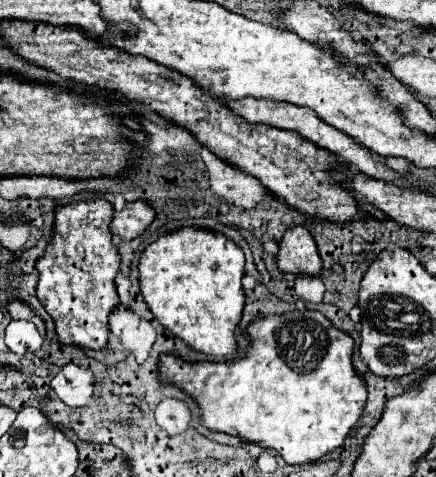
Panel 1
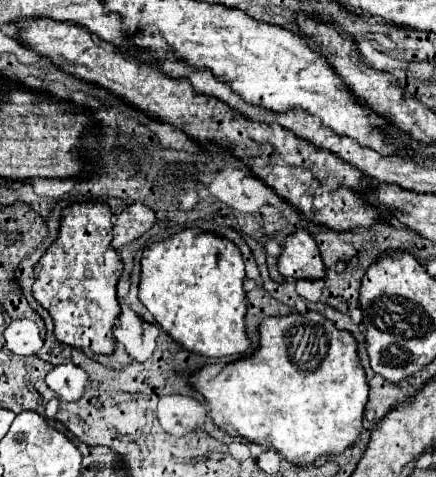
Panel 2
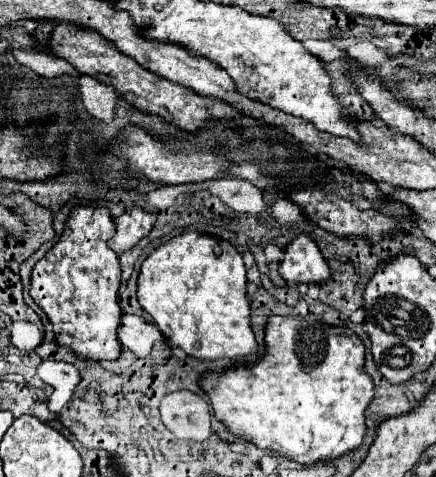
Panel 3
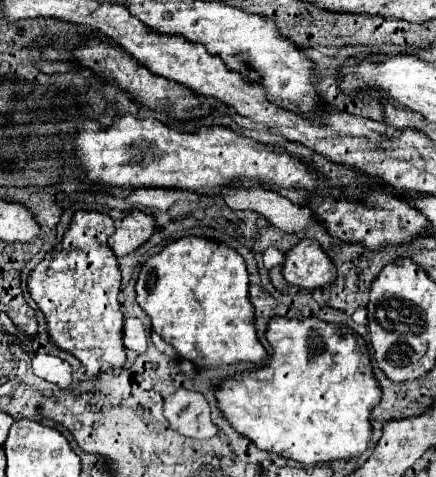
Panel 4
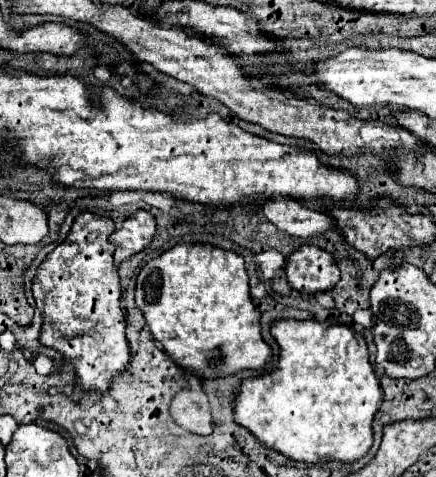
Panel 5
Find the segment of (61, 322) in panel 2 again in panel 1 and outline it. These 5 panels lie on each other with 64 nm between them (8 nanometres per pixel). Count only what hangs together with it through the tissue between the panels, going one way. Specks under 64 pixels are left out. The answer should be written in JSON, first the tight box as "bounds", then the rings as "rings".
{"bounds":[36,198,120,350],"rings":[[[104,198],[80,200],[66,206],[56,206],[52,240],[44,250],[44,256],[38,258],[36,262],[36,270],[40,274],[36,294],[40,296],[42,306],[50,312],[56,324],[56,334],[64,344],[76,344],[76,346],[100,350],[108,342],[108,312],[118,304],[114,276],[120,270],[120,254],[112,244],[112,234],[108,230],[112,216],[114,216],[114,208]]]}

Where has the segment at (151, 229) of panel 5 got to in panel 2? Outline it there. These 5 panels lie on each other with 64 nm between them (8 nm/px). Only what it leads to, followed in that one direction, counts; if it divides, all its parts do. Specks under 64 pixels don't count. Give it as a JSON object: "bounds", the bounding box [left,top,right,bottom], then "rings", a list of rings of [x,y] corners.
{"bounds":[112,202,154,248],"rings":[[[134,202],[130,206],[126,206],[122,210],[122,214],[116,216],[116,222],[114,222],[114,240],[112,240],[112,246],[114,248],[120,248],[132,240],[136,240],[138,236],[142,236],[146,230],[152,228],[154,224],[154,212],[144,206],[142,202]]]}

